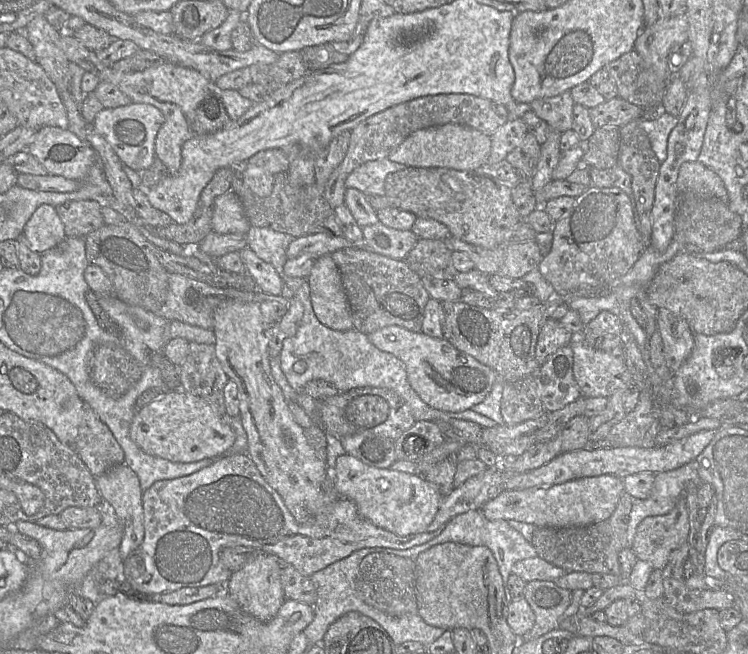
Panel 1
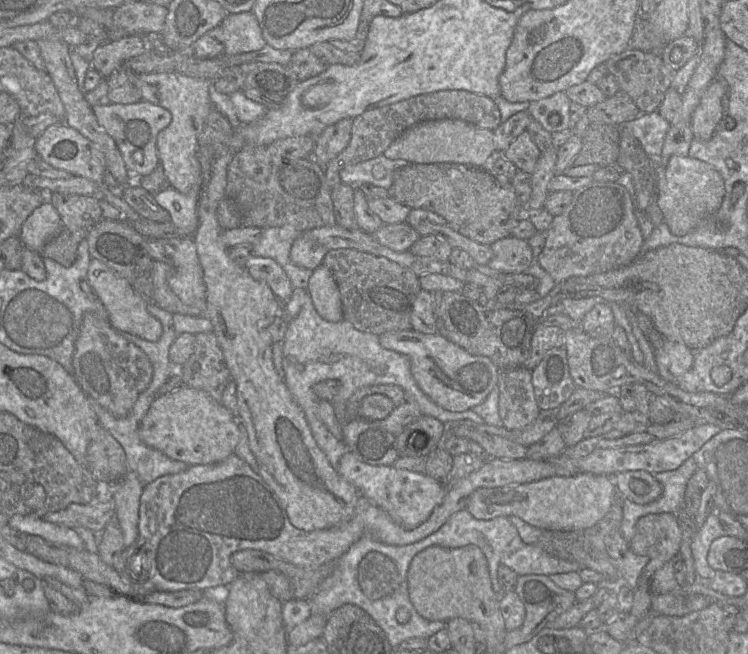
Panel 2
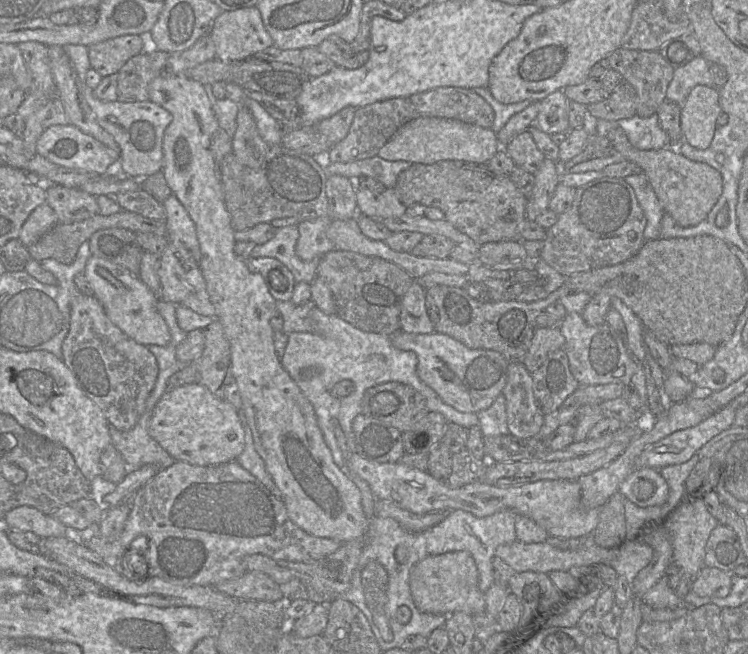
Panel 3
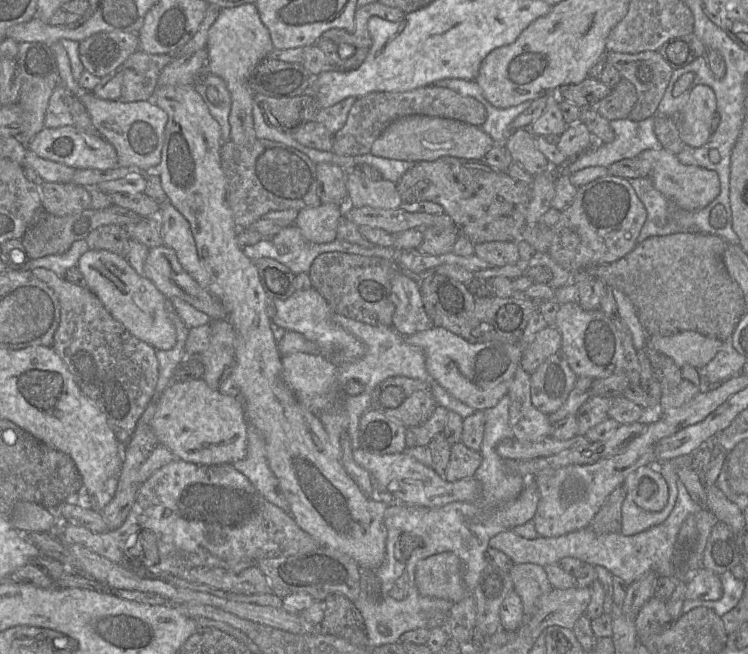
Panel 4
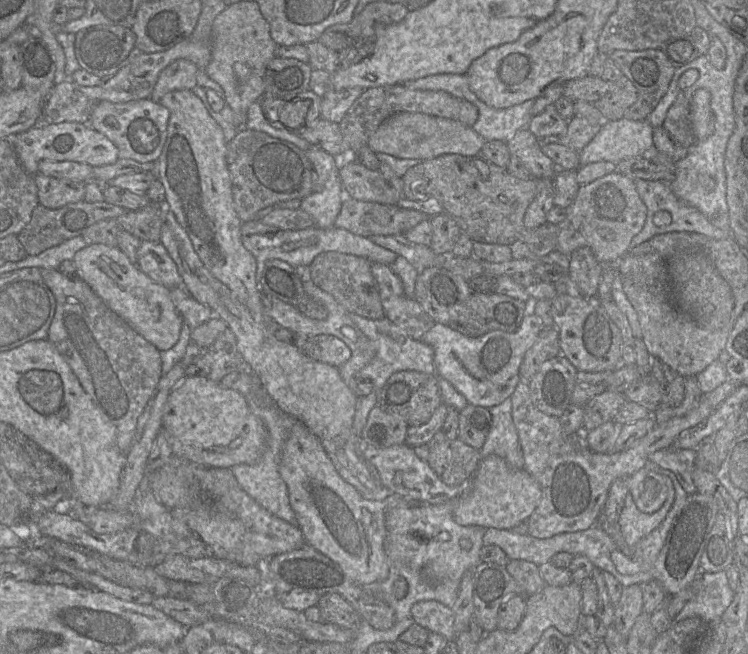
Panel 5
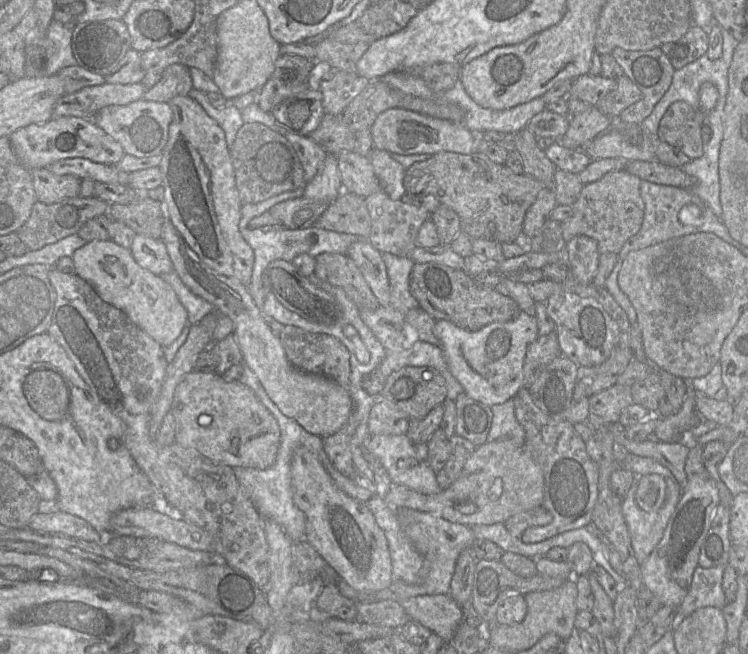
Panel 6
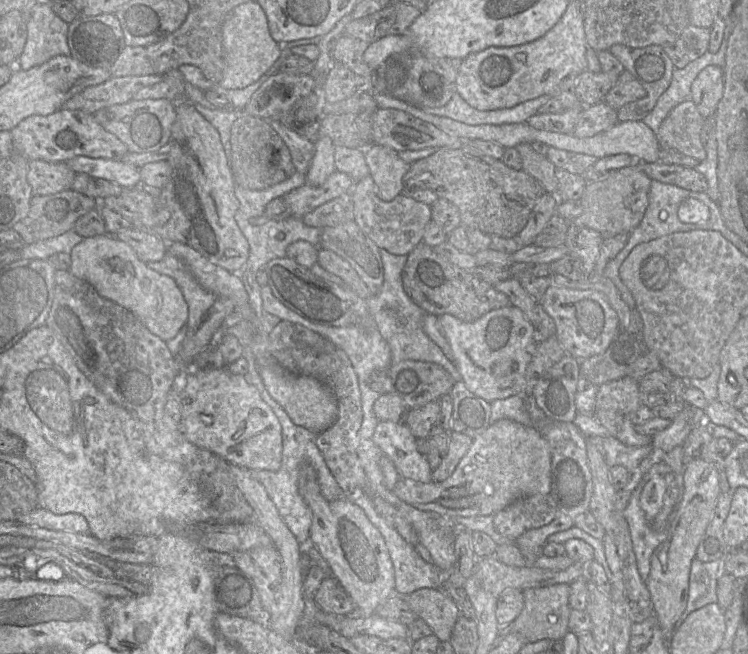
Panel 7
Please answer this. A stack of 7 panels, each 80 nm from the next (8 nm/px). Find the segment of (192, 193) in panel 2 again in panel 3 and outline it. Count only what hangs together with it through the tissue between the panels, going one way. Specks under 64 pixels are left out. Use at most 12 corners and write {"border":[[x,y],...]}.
{"border":[[173,193],[162,204],[168,241],[183,243],[200,265],[196,227]]}

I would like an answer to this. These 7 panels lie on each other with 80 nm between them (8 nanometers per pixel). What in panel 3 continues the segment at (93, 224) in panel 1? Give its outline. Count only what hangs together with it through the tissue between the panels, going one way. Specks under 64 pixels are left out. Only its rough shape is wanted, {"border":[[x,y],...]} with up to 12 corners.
{"border":[[45,184],[46,203],[70,224],[99,214],[97,196]]}

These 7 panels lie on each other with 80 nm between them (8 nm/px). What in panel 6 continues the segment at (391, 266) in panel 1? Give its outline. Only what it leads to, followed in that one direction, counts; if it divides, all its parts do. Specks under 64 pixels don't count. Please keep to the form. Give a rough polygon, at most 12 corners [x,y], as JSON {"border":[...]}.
{"border":[[322,253],[314,274],[342,288],[359,311],[380,304],[354,261]]}

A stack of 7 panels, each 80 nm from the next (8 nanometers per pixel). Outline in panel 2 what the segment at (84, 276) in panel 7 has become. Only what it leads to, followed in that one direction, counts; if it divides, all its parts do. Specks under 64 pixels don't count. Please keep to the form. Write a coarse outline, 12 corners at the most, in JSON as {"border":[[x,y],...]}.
{"border":[[100,260],[86,278],[109,322],[150,342],[160,339],[160,321],[149,301]]}

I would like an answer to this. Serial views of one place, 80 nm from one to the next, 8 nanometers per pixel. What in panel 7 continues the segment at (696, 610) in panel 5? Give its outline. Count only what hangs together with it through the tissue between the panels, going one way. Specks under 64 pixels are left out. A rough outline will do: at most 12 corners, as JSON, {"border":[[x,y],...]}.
{"border":[[724,558],[692,560],[686,609],[690,613],[717,602],[717,581],[725,573]]}

